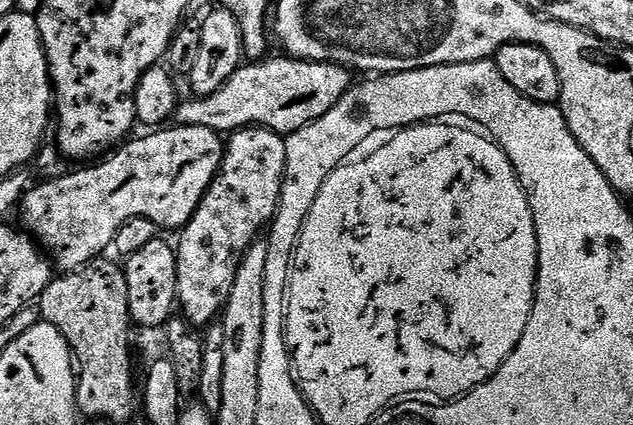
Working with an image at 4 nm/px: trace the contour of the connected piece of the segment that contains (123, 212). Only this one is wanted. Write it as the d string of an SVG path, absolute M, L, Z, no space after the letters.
M178 124L173 126L174 128L170 127L142 134L146 136L140 137L139 140L131 139L101 162L79 167L82 168L79 172L70 172L67 176L46 180L43 184L36 185L23 198L21 227L45 249L57 267L59 264L62 270L77 270L99 259L105 253L102 251L113 245L120 226L137 216L148 218L162 230L185 228L222 165L224 140L219 133L204 126Z

